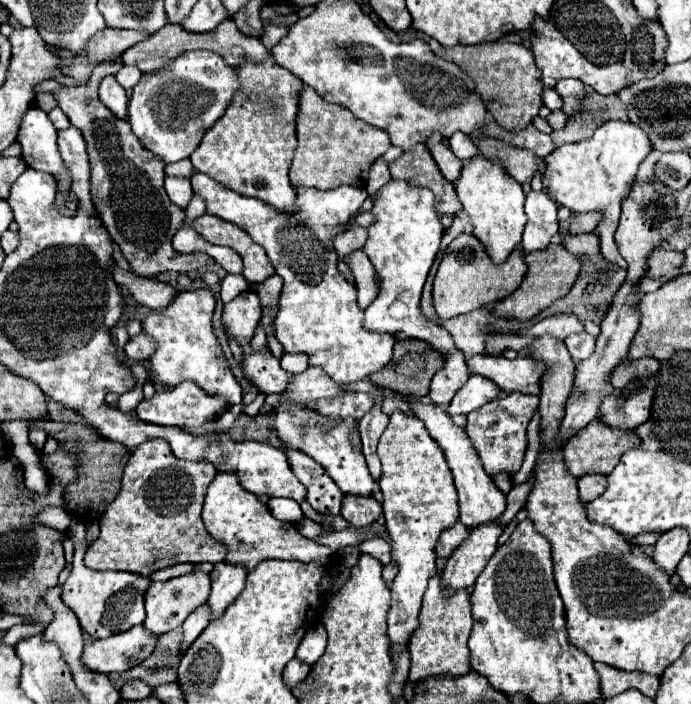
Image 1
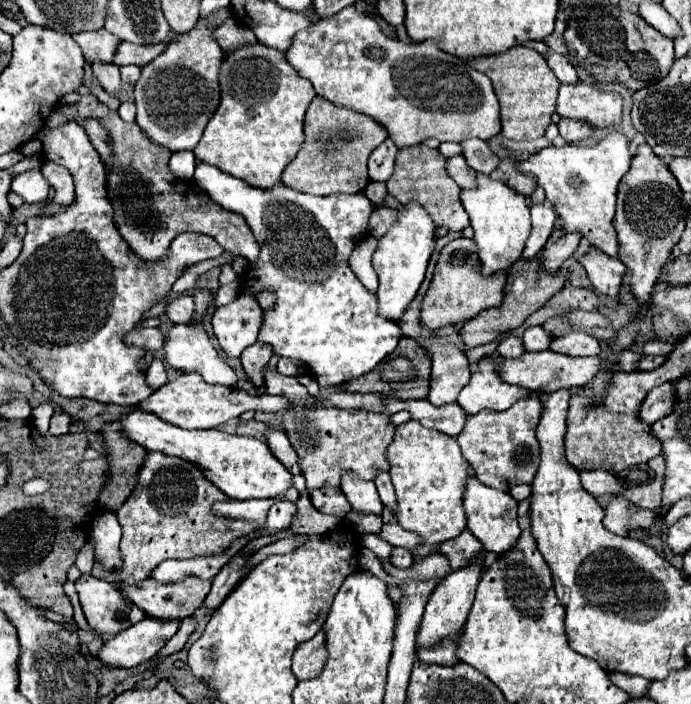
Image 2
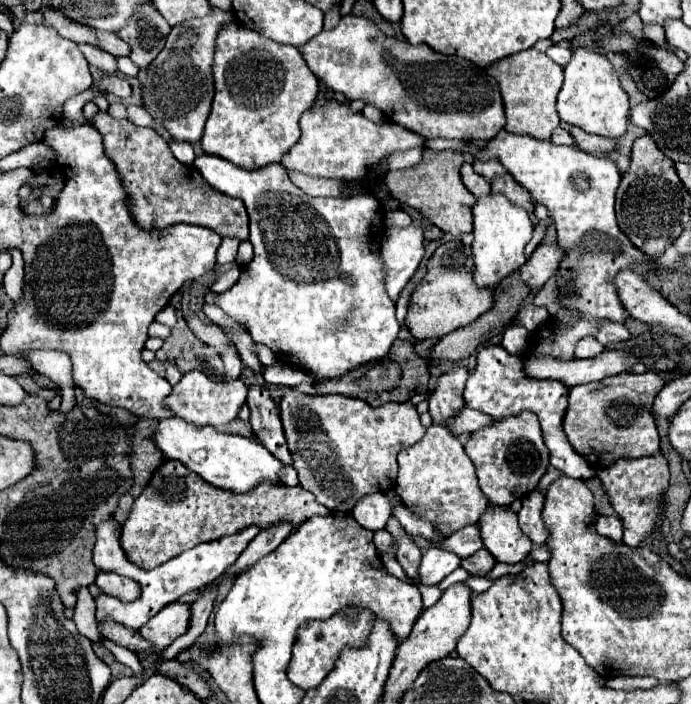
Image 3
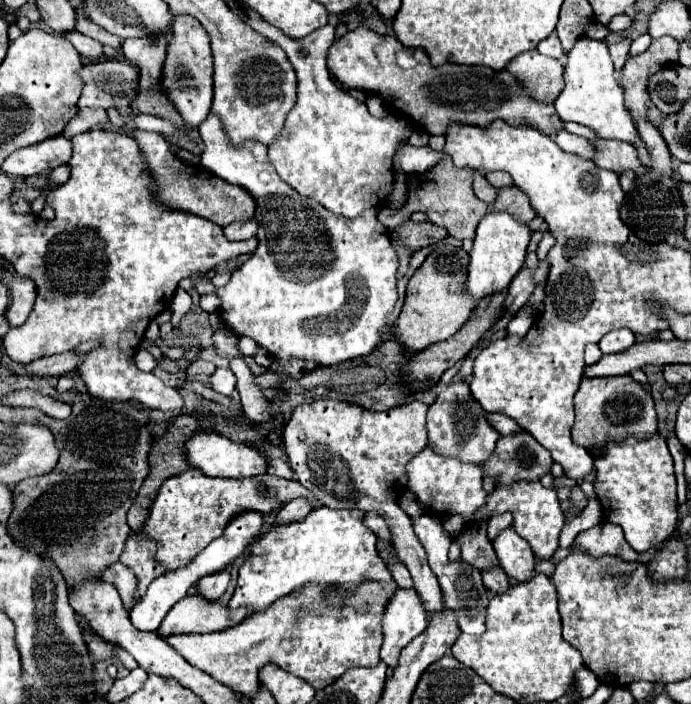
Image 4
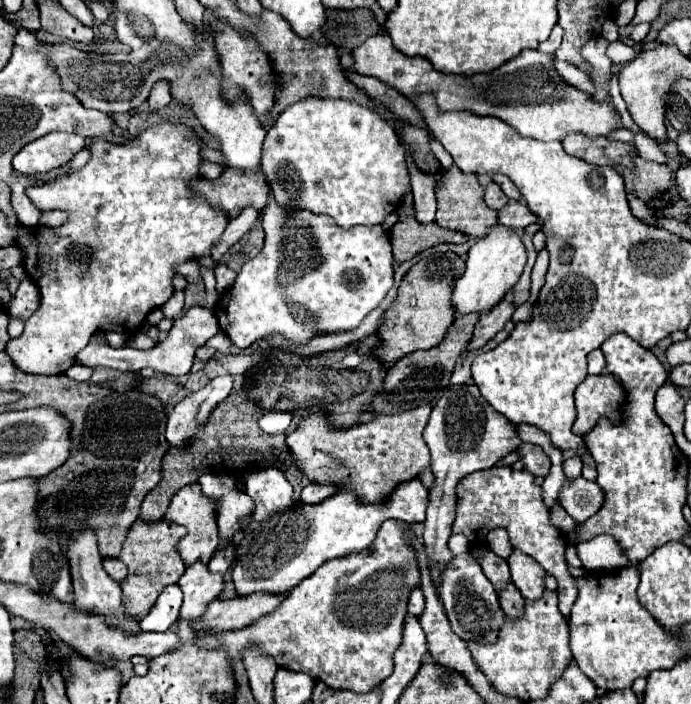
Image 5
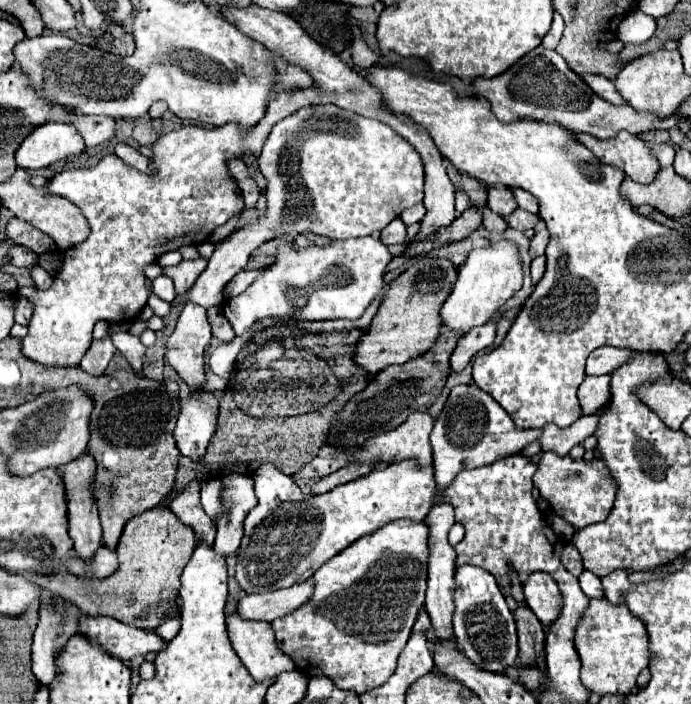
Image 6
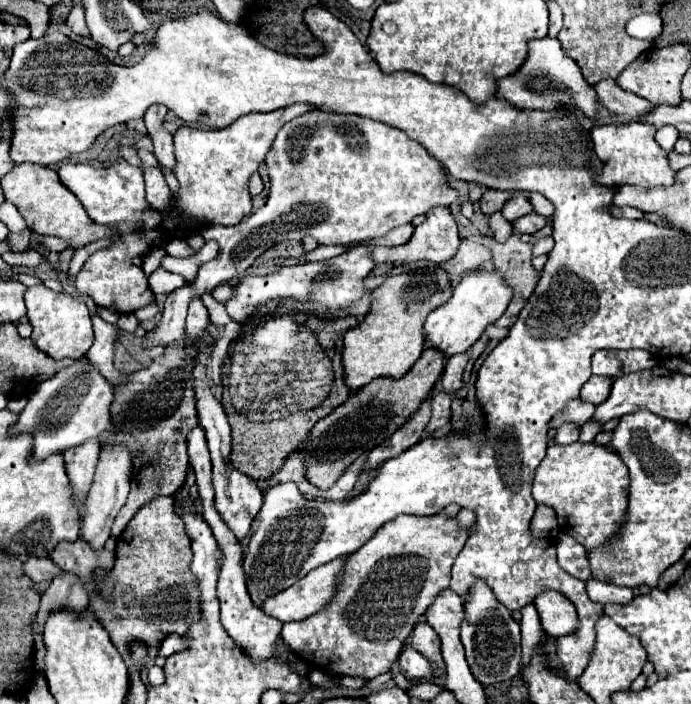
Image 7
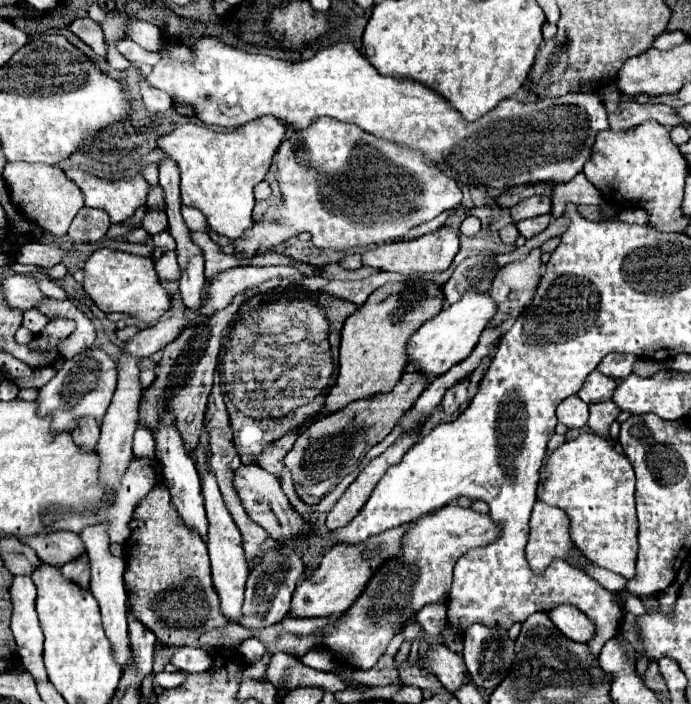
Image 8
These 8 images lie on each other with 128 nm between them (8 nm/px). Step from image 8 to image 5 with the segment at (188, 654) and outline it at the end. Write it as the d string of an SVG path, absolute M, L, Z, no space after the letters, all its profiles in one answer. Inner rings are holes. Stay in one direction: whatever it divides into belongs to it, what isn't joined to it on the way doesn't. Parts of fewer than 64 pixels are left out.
M168 586L156 600L152 612L140 620L142 630L152 630L152 632L166 632L178 618L182 606L182 592L180 586Z

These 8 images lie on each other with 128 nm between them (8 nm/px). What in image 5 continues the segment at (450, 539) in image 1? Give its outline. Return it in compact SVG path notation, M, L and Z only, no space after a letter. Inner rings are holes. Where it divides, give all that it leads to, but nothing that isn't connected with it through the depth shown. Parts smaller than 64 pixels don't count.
M508 584L506 590L498 592L500 596L500 604L502 604L502 610L508 618L512 620L520 620L524 616L524 598L520 596L518 588L514 584Z

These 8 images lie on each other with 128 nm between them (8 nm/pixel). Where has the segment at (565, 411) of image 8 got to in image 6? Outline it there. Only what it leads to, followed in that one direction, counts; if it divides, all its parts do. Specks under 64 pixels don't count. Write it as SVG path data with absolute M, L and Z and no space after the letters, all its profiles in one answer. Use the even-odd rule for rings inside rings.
M476 384L454 386L430 434L438 486L446 488L460 470L486 466L498 458L520 452L524 446L536 442L540 432L542 428L516 430L512 418L502 410L502 406L496 404L496 400L492 400L492 396L482 392Z

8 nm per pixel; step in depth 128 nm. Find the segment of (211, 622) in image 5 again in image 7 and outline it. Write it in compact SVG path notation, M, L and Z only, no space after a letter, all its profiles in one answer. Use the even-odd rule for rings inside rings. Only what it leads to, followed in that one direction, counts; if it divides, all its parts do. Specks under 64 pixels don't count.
M338 556L336 560L332 560L332 562L328 562L328 564L320 566L320 568L316 568L316 570L312 570L312 572L308 572L308 576L300 578L294 586L290 586L290 588L282 590L280 594L268 598L268 600L264 602L264 606L262 606L262 610L264 610L268 616L274 616L274 618L278 618L278 620L282 620L282 622L304 620L304 618L312 616L312 614L324 610L324 608L332 602L332 598L334 598L334 594L336 594L338 576L340 576L340 572L342 572L342 568L344 568L346 558L348 558L348 556Z

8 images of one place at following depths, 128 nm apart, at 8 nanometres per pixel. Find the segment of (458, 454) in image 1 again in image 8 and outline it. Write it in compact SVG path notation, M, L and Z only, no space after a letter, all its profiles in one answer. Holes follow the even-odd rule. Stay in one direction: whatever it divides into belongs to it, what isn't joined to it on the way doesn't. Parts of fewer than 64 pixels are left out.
M558 606L552 612L548 612L548 616L554 620L556 628L560 628L560 632L564 632L564 636L576 640L576 642L590 642L596 634L596 626L594 622L584 616L578 608L572 606Z

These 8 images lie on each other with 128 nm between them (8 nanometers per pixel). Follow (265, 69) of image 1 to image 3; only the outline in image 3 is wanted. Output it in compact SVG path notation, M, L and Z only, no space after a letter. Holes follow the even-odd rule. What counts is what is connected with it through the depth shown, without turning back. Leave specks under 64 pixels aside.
M230 22L218 32L212 72L216 94L200 140L202 150L242 168L280 162L280 156L300 140L298 120L318 94L318 80L298 48L278 44L256 30Z

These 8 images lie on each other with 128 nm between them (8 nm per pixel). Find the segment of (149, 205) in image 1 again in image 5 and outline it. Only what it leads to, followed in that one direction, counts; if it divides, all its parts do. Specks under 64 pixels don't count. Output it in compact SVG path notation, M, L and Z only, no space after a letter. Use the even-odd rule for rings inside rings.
M226 168L224 174L216 180L200 178L194 184L194 192L204 196L210 204L222 206L230 218L238 216L242 208L254 206L262 210L268 200L268 182L262 170L236 170Z

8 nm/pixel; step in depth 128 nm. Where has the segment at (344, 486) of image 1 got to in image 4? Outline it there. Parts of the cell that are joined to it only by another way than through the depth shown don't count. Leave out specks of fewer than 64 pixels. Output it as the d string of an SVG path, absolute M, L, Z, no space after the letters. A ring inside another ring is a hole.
M366 512L366 524L368 524L368 528L380 538L380 540L386 540L386 542L392 542L392 538L390 538L390 528L388 528L388 524L384 522L384 518L380 518L380 516L376 516L376 512Z

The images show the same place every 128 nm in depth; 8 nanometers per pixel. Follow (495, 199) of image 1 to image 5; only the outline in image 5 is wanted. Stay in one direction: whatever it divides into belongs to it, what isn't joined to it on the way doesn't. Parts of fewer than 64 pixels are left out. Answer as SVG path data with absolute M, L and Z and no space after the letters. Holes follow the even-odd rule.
M498 224L496 228L490 228L488 234L474 242L466 256L466 272L458 278L452 294L452 306L454 312L464 314L482 314L492 310L518 282L522 270L526 266L526 250L522 246L522 240L514 234L512 228L506 228Z

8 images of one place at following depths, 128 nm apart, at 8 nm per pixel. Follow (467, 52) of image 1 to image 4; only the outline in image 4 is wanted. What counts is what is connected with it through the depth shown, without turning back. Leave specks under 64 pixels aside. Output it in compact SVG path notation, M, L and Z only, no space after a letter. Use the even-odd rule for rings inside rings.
M538 50L516 56L506 70L516 74L534 100L554 102L564 90L564 62L542 56Z

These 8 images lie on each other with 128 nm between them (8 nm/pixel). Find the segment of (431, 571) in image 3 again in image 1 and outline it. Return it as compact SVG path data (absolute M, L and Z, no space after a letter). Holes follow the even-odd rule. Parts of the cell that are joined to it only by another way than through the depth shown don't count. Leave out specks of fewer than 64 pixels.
M384 538L364 540L364 544L360 544L360 550L374 556L376 560L380 560L382 566L386 566L390 562L390 544Z

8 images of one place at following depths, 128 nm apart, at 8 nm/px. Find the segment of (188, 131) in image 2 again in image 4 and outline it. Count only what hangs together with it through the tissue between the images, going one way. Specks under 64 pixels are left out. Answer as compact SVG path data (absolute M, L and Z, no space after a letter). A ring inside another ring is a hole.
M188 14L176 16L172 22L172 40L168 44L168 54L164 60L164 74L160 88L164 94L176 104L178 112L182 114L188 128L198 128L202 120L208 116L212 106L212 50L210 50L210 36L202 28L202 24Z

